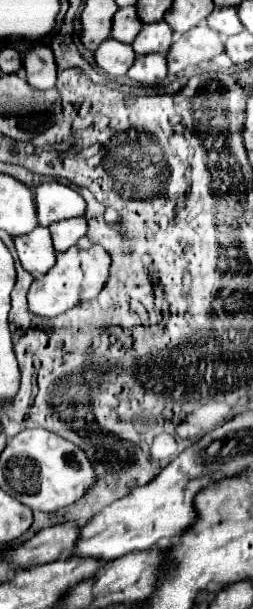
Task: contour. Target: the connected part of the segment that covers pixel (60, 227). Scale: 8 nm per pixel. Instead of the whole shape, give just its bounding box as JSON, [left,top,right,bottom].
[50,217,88,251]

